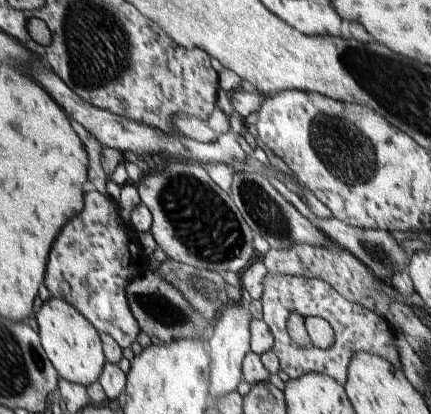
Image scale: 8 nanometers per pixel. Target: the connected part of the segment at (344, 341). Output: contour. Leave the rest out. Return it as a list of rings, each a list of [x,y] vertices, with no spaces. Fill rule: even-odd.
[[[267,272],[263,282],[261,303],[263,321],[274,337],[272,350],[276,353],[282,370],[290,379],[300,378],[309,372],[321,372],[330,375],[344,386],[348,381],[350,359],[362,351],[377,354],[401,368],[391,324],[371,310],[362,308],[358,303],[348,302],[325,280]],[[296,314],[302,318],[325,318],[333,328],[335,337],[332,346],[324,350],[318,347],[304,348],[296,344],[287,331],[288,320]]]

